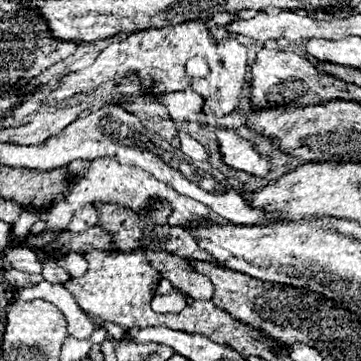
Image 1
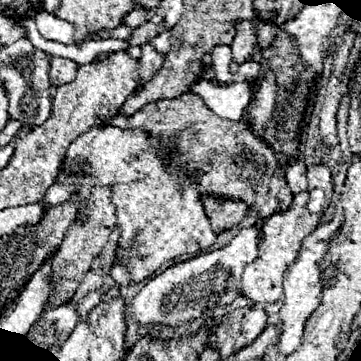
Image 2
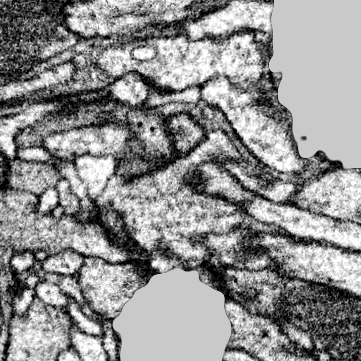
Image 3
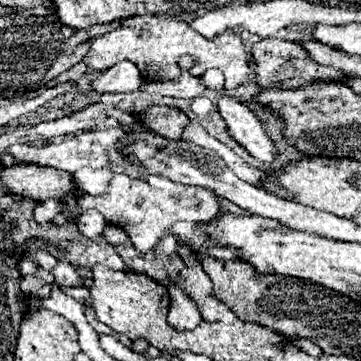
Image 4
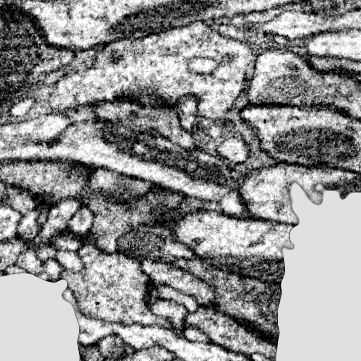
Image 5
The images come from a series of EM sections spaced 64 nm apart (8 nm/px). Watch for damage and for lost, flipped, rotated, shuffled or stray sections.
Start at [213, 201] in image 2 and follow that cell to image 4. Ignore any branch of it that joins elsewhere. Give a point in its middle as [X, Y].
[169, 122]

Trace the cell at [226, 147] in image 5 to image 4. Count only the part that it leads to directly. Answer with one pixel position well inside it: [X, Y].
[242, 127]

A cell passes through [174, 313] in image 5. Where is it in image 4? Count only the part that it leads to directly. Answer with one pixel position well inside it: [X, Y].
[185, 315]

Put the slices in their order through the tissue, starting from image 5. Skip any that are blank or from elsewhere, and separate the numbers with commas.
5, 1, 4, 3, 2

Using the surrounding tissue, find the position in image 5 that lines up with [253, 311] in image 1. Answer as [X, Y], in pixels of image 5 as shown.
[259, 311]

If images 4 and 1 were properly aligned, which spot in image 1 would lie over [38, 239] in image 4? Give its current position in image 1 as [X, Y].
[22, 243]

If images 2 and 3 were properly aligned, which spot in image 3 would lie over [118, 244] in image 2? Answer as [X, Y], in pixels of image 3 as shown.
[267, 211]

